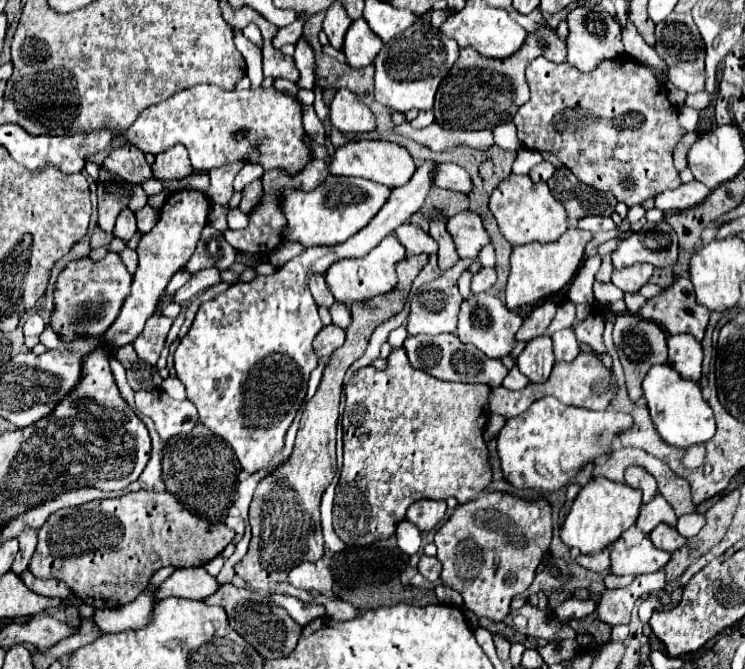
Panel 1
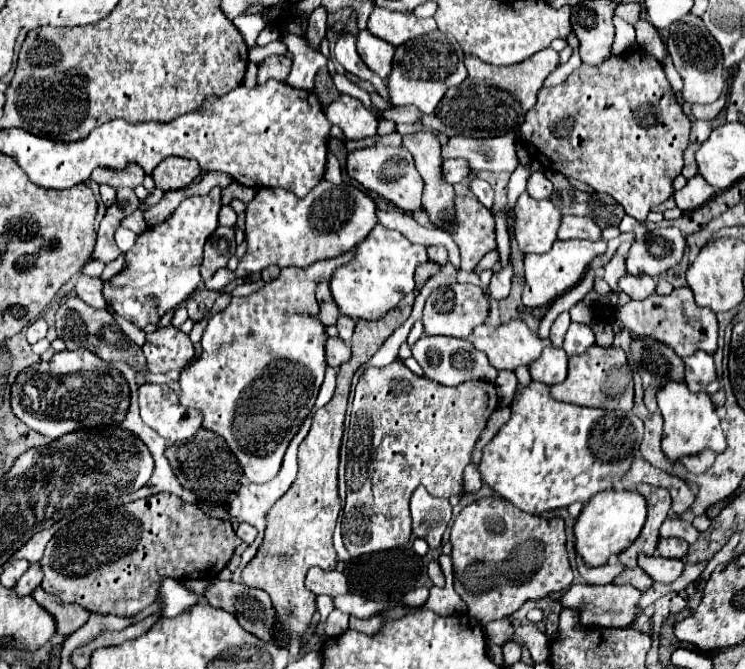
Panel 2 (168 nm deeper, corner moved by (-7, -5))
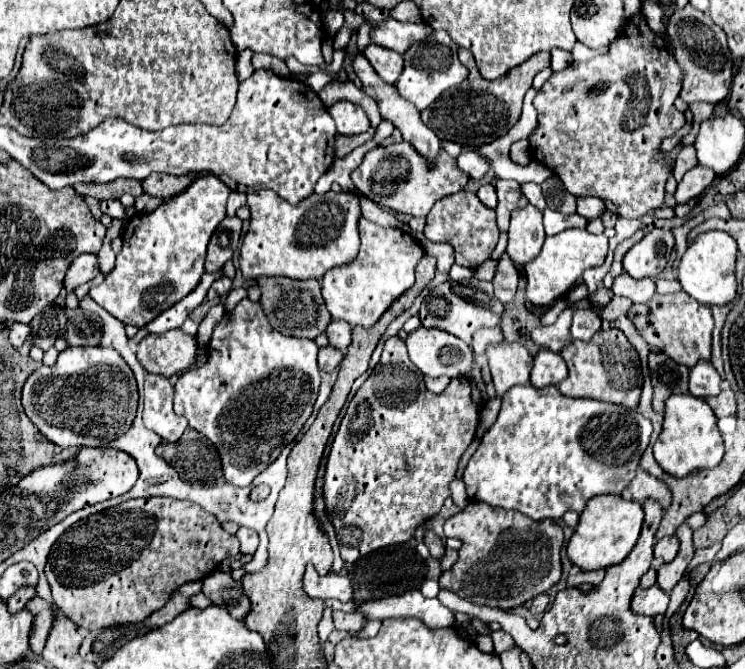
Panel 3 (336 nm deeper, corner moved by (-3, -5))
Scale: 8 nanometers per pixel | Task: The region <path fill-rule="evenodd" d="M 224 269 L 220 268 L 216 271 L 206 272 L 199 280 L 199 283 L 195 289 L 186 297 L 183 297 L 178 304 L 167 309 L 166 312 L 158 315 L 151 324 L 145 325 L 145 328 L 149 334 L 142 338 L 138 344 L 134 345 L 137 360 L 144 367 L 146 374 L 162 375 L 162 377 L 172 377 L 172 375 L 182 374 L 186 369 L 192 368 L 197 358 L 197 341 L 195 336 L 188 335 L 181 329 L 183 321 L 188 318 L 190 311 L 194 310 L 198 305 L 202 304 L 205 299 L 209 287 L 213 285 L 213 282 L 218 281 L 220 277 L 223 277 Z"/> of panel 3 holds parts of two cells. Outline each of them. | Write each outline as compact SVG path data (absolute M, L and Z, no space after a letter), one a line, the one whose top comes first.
M220 268L216 271L206 272L199 280L199 283L195 289L186 297L183 297L178 304L167 309L166 312L158 315L151 324L145 325L145 328L149 334L162 334L165 331L181 328L183 321L188 318L190 311L194 310L198 305L202 304L205 299L209 287L213 285L213 282L218 281L220 277L223 277L224 269Z
M177 328L162 334L148 334L134 349L146 374L169 378L194 366L198 345L195 336Z

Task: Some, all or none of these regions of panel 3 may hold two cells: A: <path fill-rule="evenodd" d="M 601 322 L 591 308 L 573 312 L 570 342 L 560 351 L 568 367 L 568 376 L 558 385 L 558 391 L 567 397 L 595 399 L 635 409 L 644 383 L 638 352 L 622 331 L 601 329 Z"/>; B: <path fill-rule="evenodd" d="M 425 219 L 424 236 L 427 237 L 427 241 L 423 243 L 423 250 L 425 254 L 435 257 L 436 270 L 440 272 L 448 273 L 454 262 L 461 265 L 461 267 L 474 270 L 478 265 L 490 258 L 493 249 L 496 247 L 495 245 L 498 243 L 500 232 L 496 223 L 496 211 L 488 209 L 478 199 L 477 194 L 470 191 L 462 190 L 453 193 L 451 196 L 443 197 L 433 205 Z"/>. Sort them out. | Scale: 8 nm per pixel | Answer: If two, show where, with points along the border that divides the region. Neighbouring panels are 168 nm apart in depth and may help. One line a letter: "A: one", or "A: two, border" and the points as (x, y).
A: two, border (601, 329), (589, 340), (570, 340)
B: two, border (427, 240), (430, 239), (435, 242), (446, 242), (449, 244), (453, 250), (454, 261)

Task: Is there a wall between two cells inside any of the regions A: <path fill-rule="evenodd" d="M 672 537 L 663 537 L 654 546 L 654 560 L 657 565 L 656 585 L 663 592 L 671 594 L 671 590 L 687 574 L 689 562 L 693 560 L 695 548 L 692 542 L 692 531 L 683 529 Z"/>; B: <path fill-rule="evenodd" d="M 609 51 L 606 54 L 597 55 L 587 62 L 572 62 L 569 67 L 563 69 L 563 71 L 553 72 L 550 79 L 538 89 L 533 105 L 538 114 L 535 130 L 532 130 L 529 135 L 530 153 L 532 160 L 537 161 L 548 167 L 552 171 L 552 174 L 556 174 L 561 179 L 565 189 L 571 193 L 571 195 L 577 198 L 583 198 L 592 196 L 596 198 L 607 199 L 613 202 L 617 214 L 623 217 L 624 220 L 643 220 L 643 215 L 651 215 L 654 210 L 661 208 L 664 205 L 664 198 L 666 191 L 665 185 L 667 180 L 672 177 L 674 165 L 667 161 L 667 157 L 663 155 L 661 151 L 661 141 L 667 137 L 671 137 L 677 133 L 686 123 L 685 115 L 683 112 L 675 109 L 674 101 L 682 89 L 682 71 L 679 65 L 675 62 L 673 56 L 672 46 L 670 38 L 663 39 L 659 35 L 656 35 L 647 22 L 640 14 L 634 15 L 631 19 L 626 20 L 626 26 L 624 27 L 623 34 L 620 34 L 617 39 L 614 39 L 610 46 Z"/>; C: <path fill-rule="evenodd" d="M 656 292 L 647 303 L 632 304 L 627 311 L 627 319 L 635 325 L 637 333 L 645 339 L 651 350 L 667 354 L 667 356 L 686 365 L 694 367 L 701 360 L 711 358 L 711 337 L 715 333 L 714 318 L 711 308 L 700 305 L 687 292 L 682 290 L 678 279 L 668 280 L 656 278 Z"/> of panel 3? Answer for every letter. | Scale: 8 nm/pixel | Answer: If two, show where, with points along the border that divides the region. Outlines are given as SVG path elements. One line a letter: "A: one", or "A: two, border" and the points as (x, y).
A: two, border (679, 539), (678, 551), (674, 557), (668, 562), (659, 563)
B: one
C: two, border (681, 290), (669, 293), (656, 293)

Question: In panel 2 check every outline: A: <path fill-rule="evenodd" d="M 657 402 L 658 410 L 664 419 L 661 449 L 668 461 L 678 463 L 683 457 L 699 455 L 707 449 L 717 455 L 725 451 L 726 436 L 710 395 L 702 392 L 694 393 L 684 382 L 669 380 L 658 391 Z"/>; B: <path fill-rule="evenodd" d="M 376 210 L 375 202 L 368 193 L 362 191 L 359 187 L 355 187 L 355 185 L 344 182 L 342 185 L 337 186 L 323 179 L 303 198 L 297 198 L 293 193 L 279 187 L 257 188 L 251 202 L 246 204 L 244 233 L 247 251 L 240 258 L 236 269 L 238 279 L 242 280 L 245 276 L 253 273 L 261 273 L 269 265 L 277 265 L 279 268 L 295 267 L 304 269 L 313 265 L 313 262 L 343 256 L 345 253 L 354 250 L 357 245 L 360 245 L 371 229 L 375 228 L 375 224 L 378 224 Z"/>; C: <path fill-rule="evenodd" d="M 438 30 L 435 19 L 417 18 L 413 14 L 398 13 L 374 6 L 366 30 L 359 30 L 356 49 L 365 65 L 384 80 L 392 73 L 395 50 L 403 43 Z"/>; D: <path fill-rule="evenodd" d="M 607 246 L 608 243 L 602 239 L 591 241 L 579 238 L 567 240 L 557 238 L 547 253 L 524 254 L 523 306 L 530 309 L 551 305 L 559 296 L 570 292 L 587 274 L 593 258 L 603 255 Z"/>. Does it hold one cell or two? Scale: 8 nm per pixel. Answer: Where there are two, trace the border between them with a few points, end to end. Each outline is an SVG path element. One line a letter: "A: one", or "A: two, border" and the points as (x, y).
A: one
B: one
C: two, border (366, 30), (381, 38), (396, 47)
D: one

